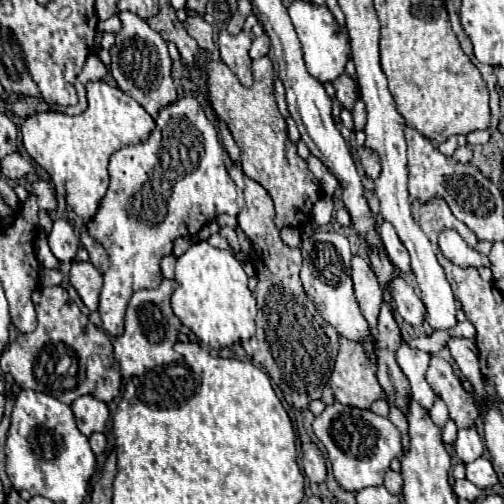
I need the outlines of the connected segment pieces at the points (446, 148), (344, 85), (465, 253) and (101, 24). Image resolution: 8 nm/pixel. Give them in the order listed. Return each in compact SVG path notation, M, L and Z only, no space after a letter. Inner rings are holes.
M451 136L447 142L443 142L441 146L439 146L439 150L443 152L443 154L447 154L447 156L451 156L459 146L463 146L463 144L467 144L467 140L465 140L465 136Z
M343 74L343 76L339 76L339 78L333 82L333 86L335 86L337 100L341 102L341 106L347 108L347 110L351 110L353 104L357 102L357 98L359 98L359 96L357 96L357 88L355 88L353 78L347 76L347 74Z
M441 230L439 250L449 262L455 262L455 266L473 266L473 268L489 266L489 258L479 254L475 248L467 246L467 242L463 242L457 230Z
M118 15L112 16L111 18L105 21L99 21L97 24L97 33L95 37L95 41L99 43L102 33L109 32L109 33L117 33L121 29L121 21ZM98 28L99 28L99 38L98 38Z

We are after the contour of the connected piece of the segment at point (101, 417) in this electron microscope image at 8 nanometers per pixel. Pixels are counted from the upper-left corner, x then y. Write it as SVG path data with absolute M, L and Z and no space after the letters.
M81 396L71 404L71 410L77 418L77 426L85 436L91 436L93 432L103 432L109 410L107 404L93 398L93 396Z

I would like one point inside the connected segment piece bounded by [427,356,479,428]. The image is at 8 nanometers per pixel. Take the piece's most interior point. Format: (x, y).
(463, 411)

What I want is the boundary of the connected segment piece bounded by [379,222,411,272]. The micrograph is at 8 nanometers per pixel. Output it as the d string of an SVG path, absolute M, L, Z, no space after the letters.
M383 222L379 226L379 234L381 234L381 240L385 244L385 250L387 250L387 256L389 260L395 264L397 270L401 272L409 272L411 266L409 266L409 254L407 254L407 248L403 246L403 242L399 240L399 236L395 234L393 226L389 222Z

